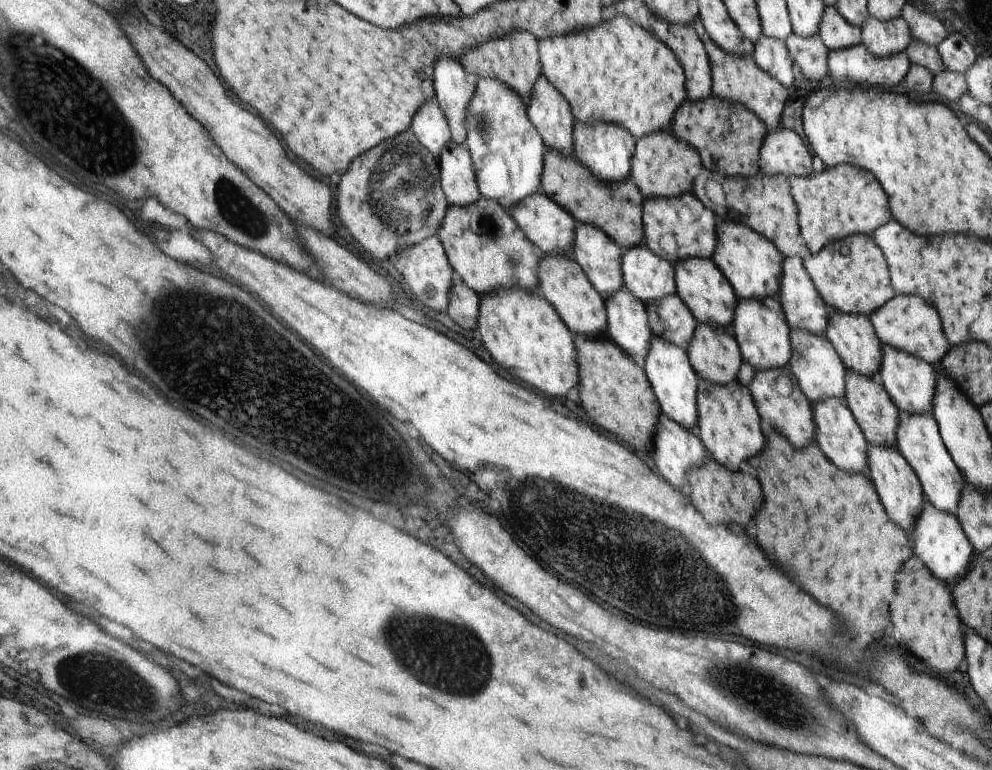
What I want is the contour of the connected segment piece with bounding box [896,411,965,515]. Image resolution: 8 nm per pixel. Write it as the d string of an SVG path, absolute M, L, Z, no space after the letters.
M900 411L896 447L904 455L906 462L917 473L924 488L924 497L942 512L952 513L961 501L961 492L965 485L964 474L952 460L944 440L941 438L940 426L932 414L914 414Z

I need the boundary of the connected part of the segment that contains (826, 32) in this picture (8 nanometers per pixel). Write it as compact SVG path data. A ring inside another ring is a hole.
M834 5L825 6L819 35L829 52L861 42L861 28L849 23Z

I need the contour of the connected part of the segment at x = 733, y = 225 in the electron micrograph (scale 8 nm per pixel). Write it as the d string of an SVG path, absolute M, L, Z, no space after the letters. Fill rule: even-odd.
M718 218L717 246L712 260L733 285L740 299L761 299L779 296L784 272L784 256L777 246L736 219Z

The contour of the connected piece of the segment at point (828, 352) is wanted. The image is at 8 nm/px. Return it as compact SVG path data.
M804 329L791 330L792 356L788 364L791 366L792 375L801 386L810 402L829 400L830 397L844 399L846 394L846 372L848 368L842 362L841 355L833 343L825 336L812 334Z

